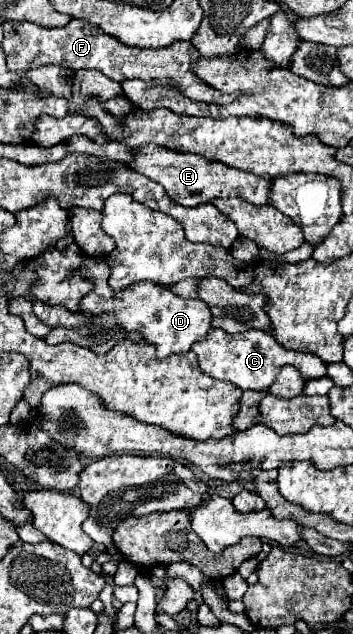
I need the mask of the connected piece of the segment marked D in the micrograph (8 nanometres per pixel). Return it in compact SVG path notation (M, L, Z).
M94 257L86 259L86 267L82 269L82 273L86 275L86 279L94 283L94 289L82 299L80 309L90 311L92 315L112 313L126 331L140 331L148 343L156 345L158 357L190 351L192 343L204 339L210 329L212 313L202 299L180 299L172 291L150 281L134 283L132 287L122 291L110 291L108 287L110 269L102 259Z

